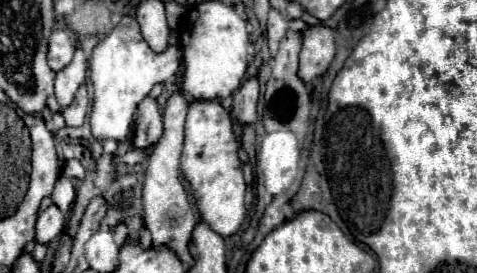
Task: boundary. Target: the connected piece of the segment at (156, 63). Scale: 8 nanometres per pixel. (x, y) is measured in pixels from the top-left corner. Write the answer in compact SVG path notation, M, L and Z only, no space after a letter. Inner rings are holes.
M125 16L113 32L101 40L89 62L91 82L93 82L93 110L91 110L91 132L103 142L107 138L117 142L127 142L133 136L137 104L151 92L157 82L171 80L182 61L181 48L169 46L165 52L155 54L141 36L139 24L133 16Z

